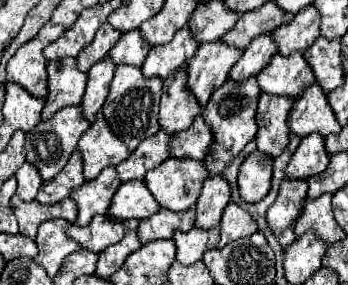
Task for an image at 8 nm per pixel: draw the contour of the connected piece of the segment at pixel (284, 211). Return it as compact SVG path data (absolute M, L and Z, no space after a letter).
M286 178L280 184L280 194L278 194L276 202L268 208L266 222L282 248L290 246L296 240L292 230L304 208L306 190L308 190L306 180L288 180Z

